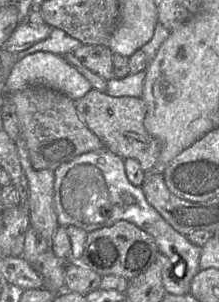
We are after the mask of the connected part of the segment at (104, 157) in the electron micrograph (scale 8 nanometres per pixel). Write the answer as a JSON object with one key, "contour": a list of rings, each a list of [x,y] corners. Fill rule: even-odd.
{"contour":[[[106,147],[87,152],[62,164],[55,171],[54,204],[59,226],[74,225],[87,233],[126,220],[155,239],[159,252],[184,268],[183,278],[192,279],[199,271],[202,247],[177,232],[146,200],[141,186],[134,186],[126,175],[124,159]]]}

